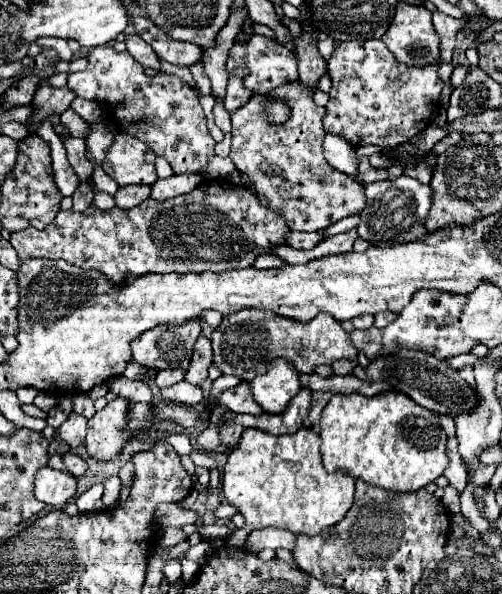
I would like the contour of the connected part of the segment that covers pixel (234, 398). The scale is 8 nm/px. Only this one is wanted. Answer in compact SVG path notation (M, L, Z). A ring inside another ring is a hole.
M242 382L236 388L224 390L220 396L212 400L212 406L224 406L236 414L252 414L252 416L262 412L262 408L258 408L258 404L254 404L254 398L250 396L248 382Z

